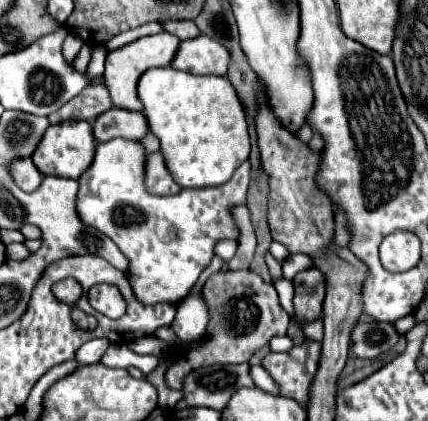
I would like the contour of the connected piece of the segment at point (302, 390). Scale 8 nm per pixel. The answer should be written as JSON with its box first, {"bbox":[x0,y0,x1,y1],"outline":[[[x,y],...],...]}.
{"bbox":[262,338,322,404],"outline":[[[306,338],[304,344],[290,348],[288,352],[268,352],[262,358],[262,368],[272,376],[282,396],[288,396],[300,404],[308,404],[308,390],[312,388],[316,370],[320,366],[322,342]]]}

